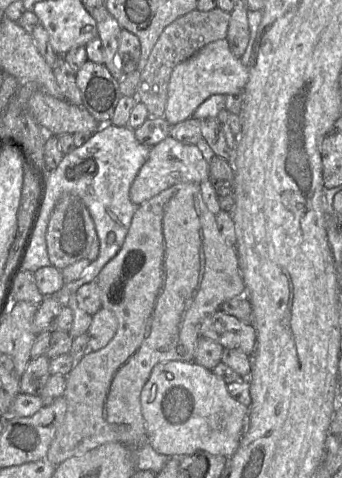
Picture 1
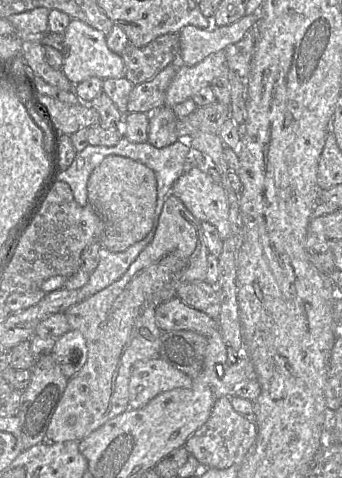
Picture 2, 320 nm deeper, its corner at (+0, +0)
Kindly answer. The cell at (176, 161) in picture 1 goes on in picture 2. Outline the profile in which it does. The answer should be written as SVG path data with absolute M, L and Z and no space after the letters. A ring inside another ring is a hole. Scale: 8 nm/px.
M188 165L174 183L171 193L182 201L197 220L215 226L222 240L238 232L238 224L230 220L225 188L213 182L199 167Z

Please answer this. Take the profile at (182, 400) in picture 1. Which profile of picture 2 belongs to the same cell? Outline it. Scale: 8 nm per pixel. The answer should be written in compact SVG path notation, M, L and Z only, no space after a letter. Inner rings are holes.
M161 358L140 360L133 364L129 380L129 408L139 409L160 393L190 388L193 378Z

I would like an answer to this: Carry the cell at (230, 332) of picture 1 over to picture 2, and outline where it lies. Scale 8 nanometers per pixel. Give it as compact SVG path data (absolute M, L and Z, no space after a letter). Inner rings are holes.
M178 297L157 306L155 320L161 331L191 330L210 336L219 330L218 319L190 307Z

